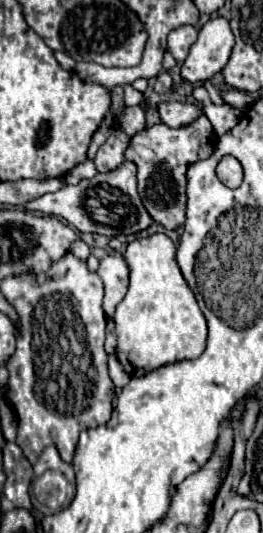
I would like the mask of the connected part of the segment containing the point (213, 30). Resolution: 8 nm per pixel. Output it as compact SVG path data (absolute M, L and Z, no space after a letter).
M225 18L209 20L201 32L197 42L191 46L189 56L181 64L181 78L187 84L203 84L213 78L229 60L233 48L233 34L229 22Z

